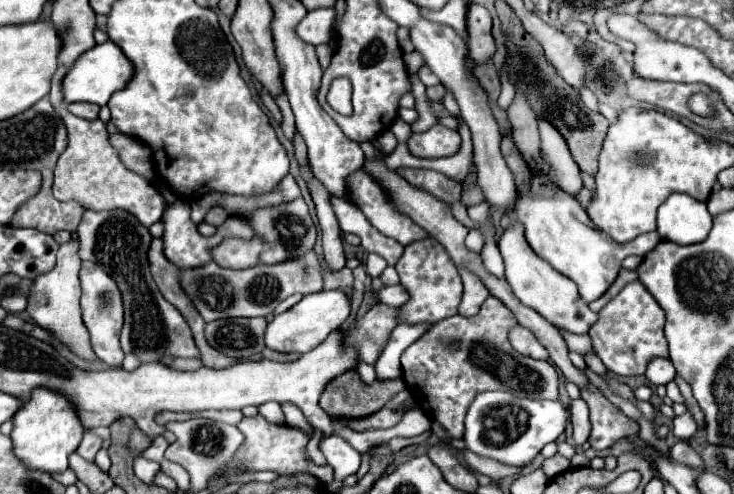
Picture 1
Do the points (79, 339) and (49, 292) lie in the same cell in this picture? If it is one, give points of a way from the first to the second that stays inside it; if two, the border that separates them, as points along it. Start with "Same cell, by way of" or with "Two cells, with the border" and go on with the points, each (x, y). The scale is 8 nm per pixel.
Same cell, by way of (71, 314)

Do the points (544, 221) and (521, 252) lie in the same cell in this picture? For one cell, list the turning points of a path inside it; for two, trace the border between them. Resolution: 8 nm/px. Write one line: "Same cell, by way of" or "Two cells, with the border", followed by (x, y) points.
Two cells, with the border (504, 230), (515, 223), (520, 223), (524, 229), (525, 239), (531, 246), (531, 249), (541, 259), (550, 263), (551, 267), (557, 271)

